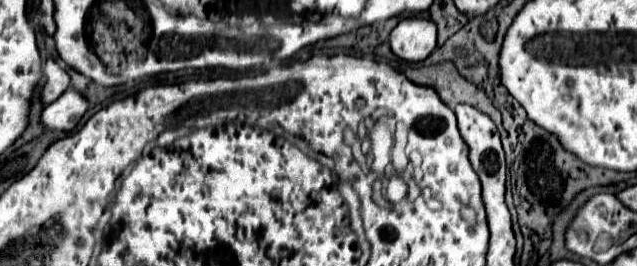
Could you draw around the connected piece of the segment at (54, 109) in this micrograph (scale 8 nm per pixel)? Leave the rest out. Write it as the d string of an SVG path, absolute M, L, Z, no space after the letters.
M74 89L62 93L54 103L44 107L40 121L46 131L72 131L88 111L88 101Z

